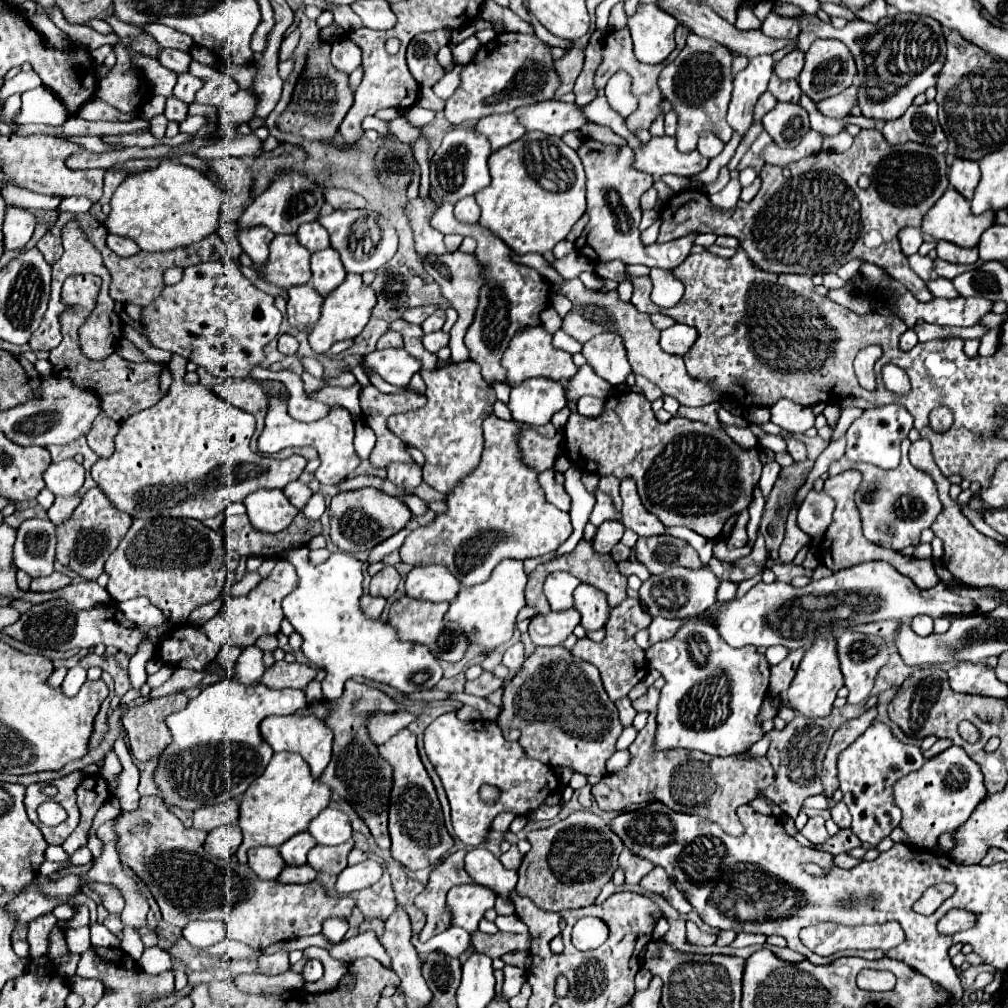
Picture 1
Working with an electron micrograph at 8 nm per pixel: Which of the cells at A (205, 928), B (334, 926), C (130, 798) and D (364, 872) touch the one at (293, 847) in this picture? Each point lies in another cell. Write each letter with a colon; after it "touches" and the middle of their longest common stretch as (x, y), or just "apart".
A: apart
B: apart
C: apart
D: apart

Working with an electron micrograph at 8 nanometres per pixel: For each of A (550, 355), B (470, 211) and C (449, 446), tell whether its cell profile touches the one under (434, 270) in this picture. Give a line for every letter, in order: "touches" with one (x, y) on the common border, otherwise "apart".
A: apart
B: apart
C: touches (460, 361)

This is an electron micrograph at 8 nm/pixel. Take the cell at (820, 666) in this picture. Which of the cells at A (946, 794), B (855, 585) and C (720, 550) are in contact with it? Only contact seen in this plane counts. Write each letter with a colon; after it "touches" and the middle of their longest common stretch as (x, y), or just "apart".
A: apart
B: touches (817, 639)
C: apart

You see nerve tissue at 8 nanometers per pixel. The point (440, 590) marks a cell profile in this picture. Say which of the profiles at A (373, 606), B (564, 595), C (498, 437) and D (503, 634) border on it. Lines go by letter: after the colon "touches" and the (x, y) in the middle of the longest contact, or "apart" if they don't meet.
A: apart
B: apart
C: touches (445, 568)
D: touches (456, 594)

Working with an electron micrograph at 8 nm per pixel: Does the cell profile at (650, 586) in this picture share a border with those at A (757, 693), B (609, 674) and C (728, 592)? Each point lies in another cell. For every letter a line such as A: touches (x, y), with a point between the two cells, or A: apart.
A: touches (695, 615)
B: touches (645, 609)
C: touches (716, 592)

